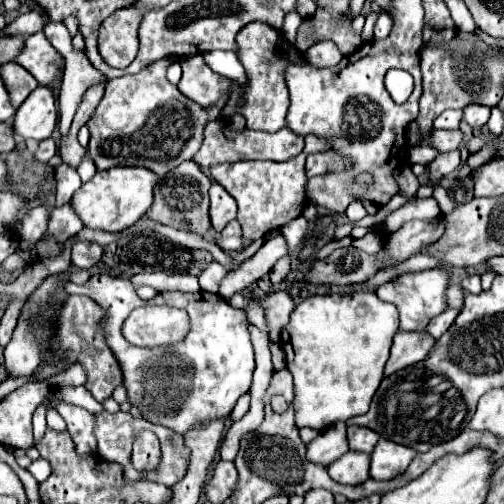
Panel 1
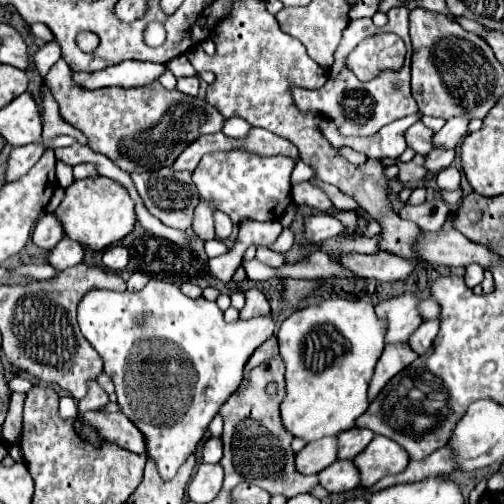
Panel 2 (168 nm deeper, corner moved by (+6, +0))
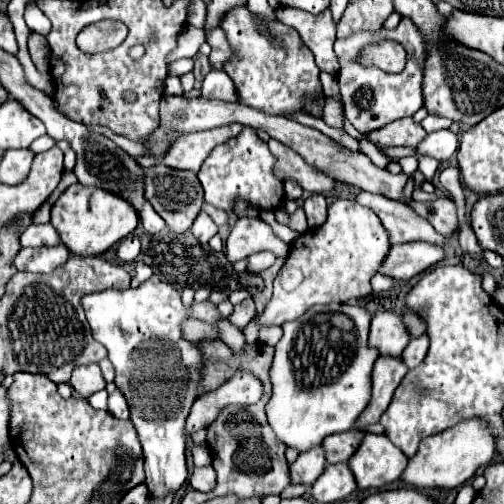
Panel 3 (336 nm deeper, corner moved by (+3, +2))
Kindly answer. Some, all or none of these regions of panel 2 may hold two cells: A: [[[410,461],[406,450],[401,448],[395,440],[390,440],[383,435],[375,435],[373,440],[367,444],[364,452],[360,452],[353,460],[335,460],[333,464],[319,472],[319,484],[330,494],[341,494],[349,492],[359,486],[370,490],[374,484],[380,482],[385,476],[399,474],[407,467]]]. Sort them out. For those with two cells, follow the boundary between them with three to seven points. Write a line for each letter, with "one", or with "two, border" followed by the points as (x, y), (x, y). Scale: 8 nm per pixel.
A: two, border (352, 461), (357, 469), (360, 485)

